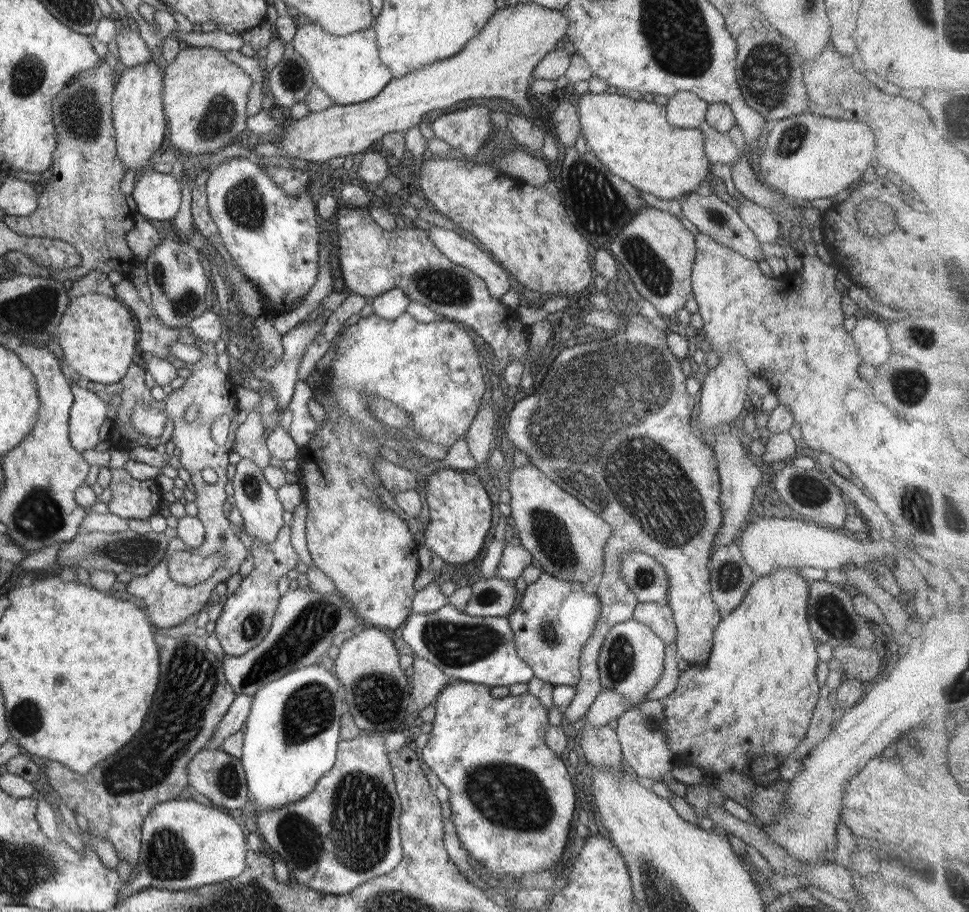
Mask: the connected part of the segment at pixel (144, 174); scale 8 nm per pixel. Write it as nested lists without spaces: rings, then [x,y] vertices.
[[[148,166],[138,174],[131,192],[136,204],[136,212],[149,220],[169,220],[173,218],[180,207],[180,186],[169,171],[159,172]]]

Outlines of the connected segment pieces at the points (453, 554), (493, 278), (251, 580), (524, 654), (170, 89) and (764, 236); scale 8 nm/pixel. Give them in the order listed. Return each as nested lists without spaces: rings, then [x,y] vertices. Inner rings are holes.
[[[437,469],[426,478],[426,501],[430,519],[427,524],[421,526],[405,514],[400,518],[406,523],[418,547],[426,545],[448,566],[466,564],[474,559],[481,550],[491,523],[491,504],[477,475],[469,471]]]
[[[437,225],[430,226],[425,231],[431,243],[445,258],[484,280],[485,287],[491,296],[499,299],[508,291],[510,287],[505,270],[480,246],[475,246],[453,230],[439,228]]]
[[[287,524],[282,525],[273,542],[261,542],[252,538],[249,554],[253,557],[253,568],[245,578],[241,579],[235,592],[227,595],[219,618],[215,620],[215,637],[225,655],[242,656],[244,652],[257,646],[270,630],[280,599],[277,580],[300,564],[289,540],[290,528]]]
[[[541,571],[539,578],[531,584],[525,584],[524,592],[520,595],[519,608],[513,608],[505,617],[508,621],[515,651],[517,656],[531,668],[533,676],[543,682],[549,682],[551,686],[575,686],[579,681],[579,657],[585,641],[592,634],[595,622],[599,617],[601,604],[596,594],[585,592],[582,583],[577,581],[567,582],[553,578],[545,571]]]
[[[188,47],[186,50],[179,51],[172,62],[164,70],[164,76],[162,77],[162,107],[165,122],[169,126],[169,144],[177,147],[179,151],[187,156],[187,158],[195,158],[196,155],[201,153],[217,153],[223,147],[229,146],[237,141],[237,135],[240,135],[244,129],[247,129],[247,106],[248,95],[252,86],[251,78],[243,71],[239,66],[232,64],[229,60],[225,60],[225,57],[217,50],[202,47],[194,48]]]
[[[741,194],[733,199],[736,202],[739,218],[753,232],[760,244],[771,244],[779,238],[778,222],[765,208],[753,204]]]

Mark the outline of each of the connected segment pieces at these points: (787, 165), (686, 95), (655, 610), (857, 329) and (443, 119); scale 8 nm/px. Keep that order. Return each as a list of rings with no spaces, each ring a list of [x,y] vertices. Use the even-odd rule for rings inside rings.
[[[803,112],[772,123],[766,146],[759,152],[757,177],[787,199],[829,198],[843,188],[851,189],[869,165],[875,150],[869,126],[850,120],[831,120],[825,116]]]
[[[681,91],[669,96],[664,107],[671,126],[697,129],[704,121],[707,103],[691,92]]]
[[[637,603],[632,612],[632,620],[649,628],[663,644],[674,644],[676,627],[672,620],[671,609],[657,603]]]
[[[870,316],[856,320],[850,334],[863,363],[877,367],[887,360],[892,349],[885,329],[884,316]]]
[[[471,105],[437,117],[430,127],[434,138],[443,140],[465,160],[471,159],[483,144],[501,140],[500,134],[493,130],[489,112],[483,105]]]

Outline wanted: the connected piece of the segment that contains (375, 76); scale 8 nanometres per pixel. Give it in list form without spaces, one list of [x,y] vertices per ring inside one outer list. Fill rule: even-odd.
[[[303,21],[289,44],[307,64],[314,85],[331,98],[333,105],[345,106],[375,98],[392,80],[392,73],[379,60],[375,36],[370,27],[346,36],[334,36],[317,24]]]

